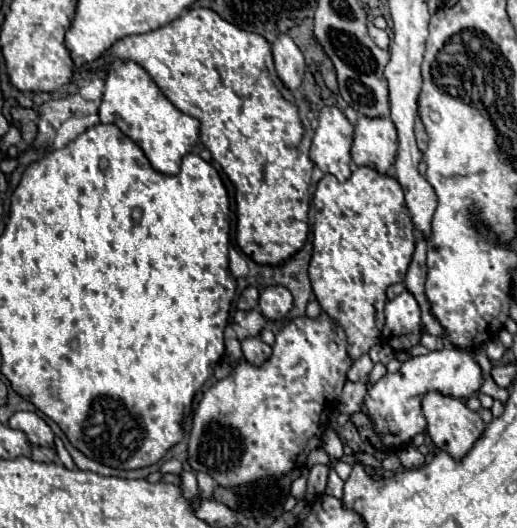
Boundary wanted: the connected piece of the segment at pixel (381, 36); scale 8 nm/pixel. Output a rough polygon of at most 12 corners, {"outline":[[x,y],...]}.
{"outline":[[367,16],[369,36],[379,48],[387,50],[389,34],[375,28],[373,16]]}

